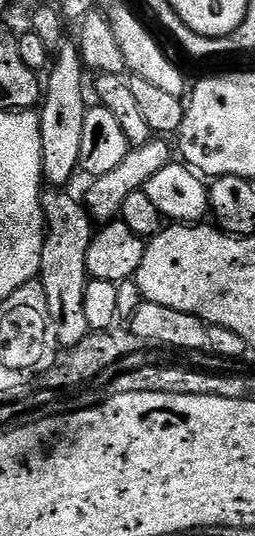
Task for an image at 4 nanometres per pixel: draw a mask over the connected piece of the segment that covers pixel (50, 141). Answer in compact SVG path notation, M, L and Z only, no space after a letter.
M67 41L61 47L48 75L39 111L41 144L43 145L42 180L52 188L61 189L69 185L67 183L80 168L79 154L83 143L84 118L89 108L88 101L85 101L83 87L84 75L87 73L81 59L80 46L76 42Z

